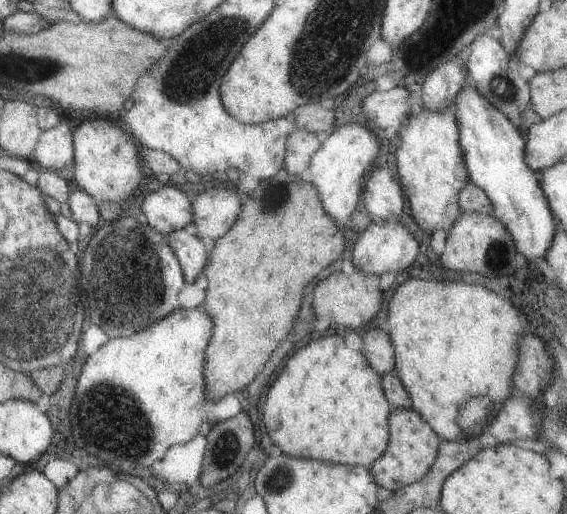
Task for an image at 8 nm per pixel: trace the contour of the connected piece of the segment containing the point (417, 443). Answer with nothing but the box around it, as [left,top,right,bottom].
[369,371,441,491]

